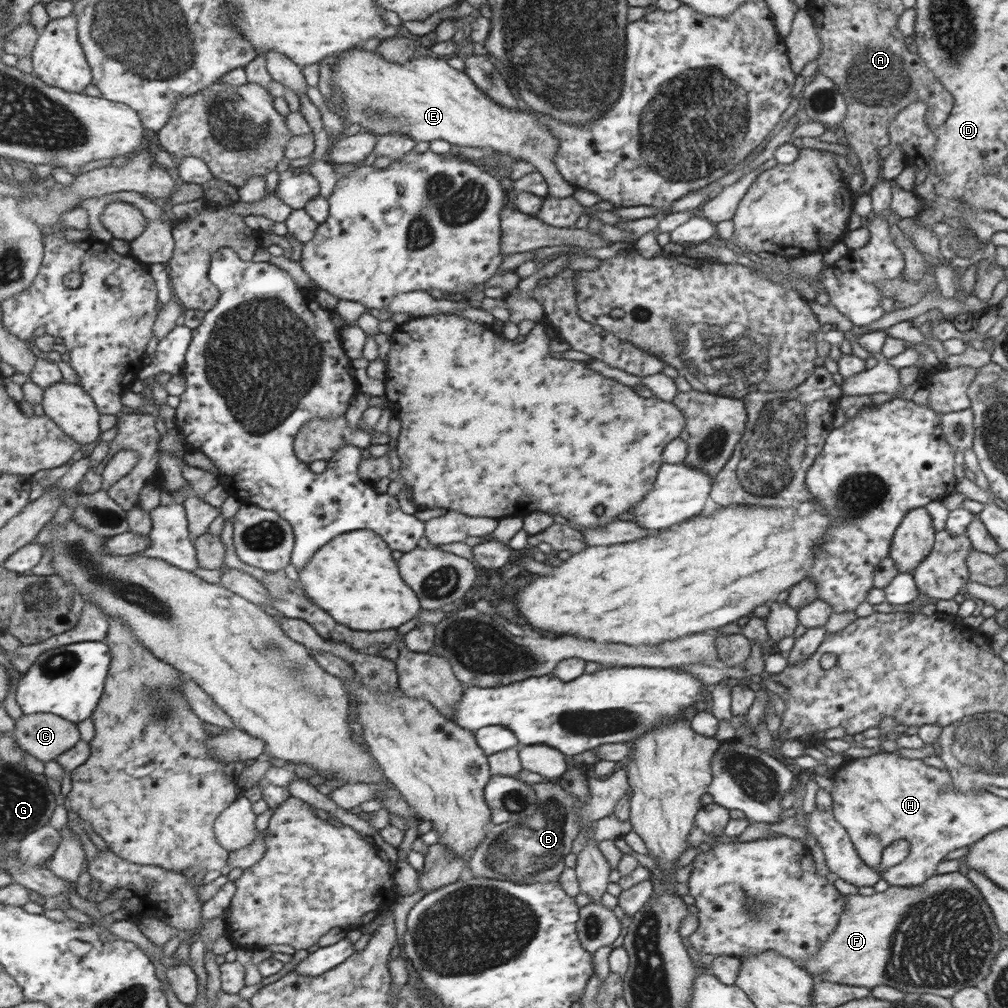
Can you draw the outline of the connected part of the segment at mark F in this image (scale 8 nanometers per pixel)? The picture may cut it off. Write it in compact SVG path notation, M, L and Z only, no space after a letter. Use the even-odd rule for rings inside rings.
M964 870L933 875L921 885L891 886L867 896L843 896L846 903L837 930L833 930L817 952L801 966L809 976L819 976L822 981L868 989L884 984L903 993L927 993L949 999L965 987L982 985L992 960L1005 941L1002 932L995 926L996 922L993 922L995 917L988 903L972 881L964 876Z

